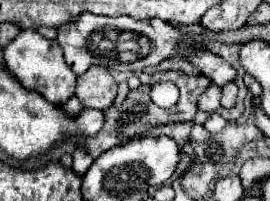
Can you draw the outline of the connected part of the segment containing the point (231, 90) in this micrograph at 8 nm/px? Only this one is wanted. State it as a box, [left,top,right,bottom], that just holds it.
[222,81,236,107]

